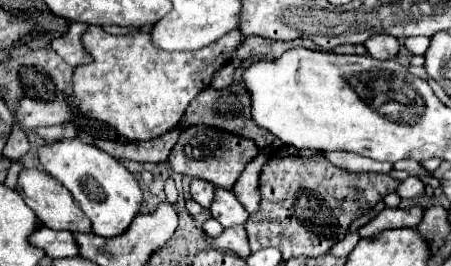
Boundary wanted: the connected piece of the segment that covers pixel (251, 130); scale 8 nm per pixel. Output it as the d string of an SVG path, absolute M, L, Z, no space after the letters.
M233 83L225 89L205 89L201 91L185 109L185 117L189 121L189 125L209 125L209 127L217 127L217 129L225 129L229 133L237 133L243 137L249 137L253 141L257 141L259 149L269 149L269 153L275 153L277 149L283 147L281 141L277 141L277 137L273 137L269 131L261 129L253 117L251 117L251 97L249 91L243 83Z

